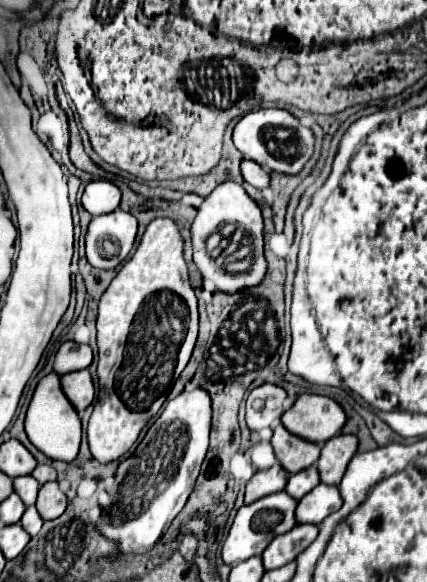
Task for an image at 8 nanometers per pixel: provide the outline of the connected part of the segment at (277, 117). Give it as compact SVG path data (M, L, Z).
M277 107L251 111L245 117L241 117L233 129L233 143L243 153L243 157L247 157L247 159L241 159L241 165L239 165L243 179L257 189L265 189L269 183L269 171L263 169L261 165L279 173L299 173L313 153L311 129L303 127L291 113Z

